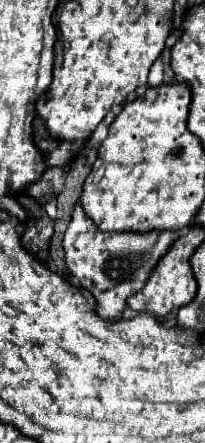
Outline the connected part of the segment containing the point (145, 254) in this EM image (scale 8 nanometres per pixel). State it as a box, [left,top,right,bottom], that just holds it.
[63,203,181,319]

